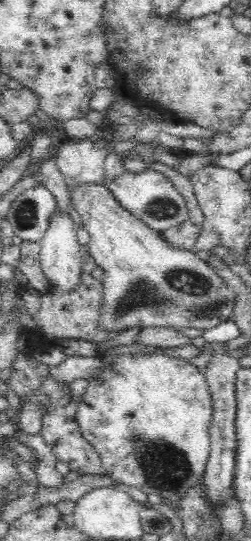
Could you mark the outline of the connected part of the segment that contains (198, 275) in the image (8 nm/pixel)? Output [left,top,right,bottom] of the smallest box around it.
[67,182,235,331]

